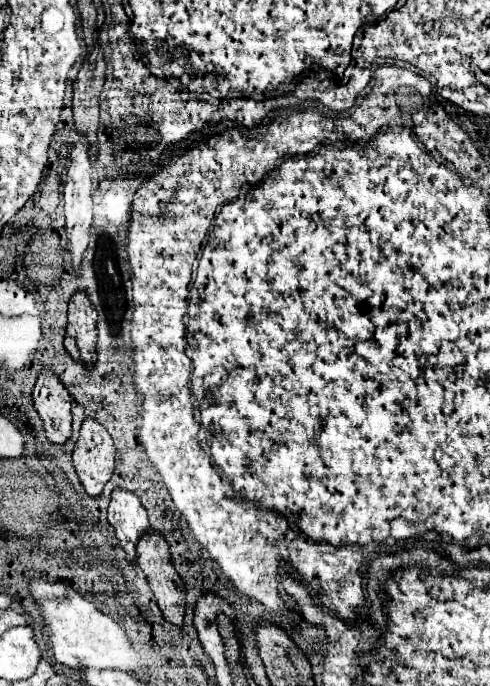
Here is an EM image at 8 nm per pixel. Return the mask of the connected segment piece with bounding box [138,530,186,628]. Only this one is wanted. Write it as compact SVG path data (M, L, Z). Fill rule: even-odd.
M150 530L148 534L144 534L144 538L138 542L138 566L142 568L142 572L146 574L146 578L150 582L150 588L152 588L152 592L156 596L156 602L158 602L158 608L162 610L164 620L168 620L170 624L182 628L184 610L186 610L186 596L184 596L186 588L184 588L184 582L178 576L176 568L170 562L168 542L164 540L162 534L158 534L154 530Z

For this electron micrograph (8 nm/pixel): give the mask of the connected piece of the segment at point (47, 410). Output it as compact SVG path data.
M42 370L32 392L34 408L42 418L46 436L54 444L66 444L72 434L70 394L60 384L58 376L50 370Z

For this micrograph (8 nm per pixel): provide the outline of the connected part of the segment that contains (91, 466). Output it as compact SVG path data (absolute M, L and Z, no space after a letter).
M86 420L80 430L80 438L72 452L76 474L90 498L100 498L104 484L114 474L116 448L104 426L96 420Z

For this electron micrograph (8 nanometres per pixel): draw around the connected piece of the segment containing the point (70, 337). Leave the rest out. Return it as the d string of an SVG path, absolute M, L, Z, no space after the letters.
M84 292L74 294L70 300L64 348L88 368L96 362L96 310Z

